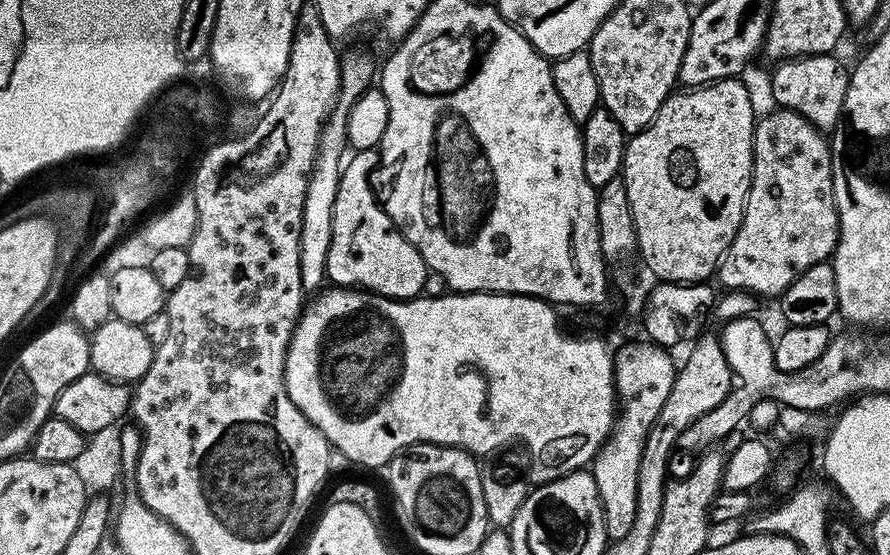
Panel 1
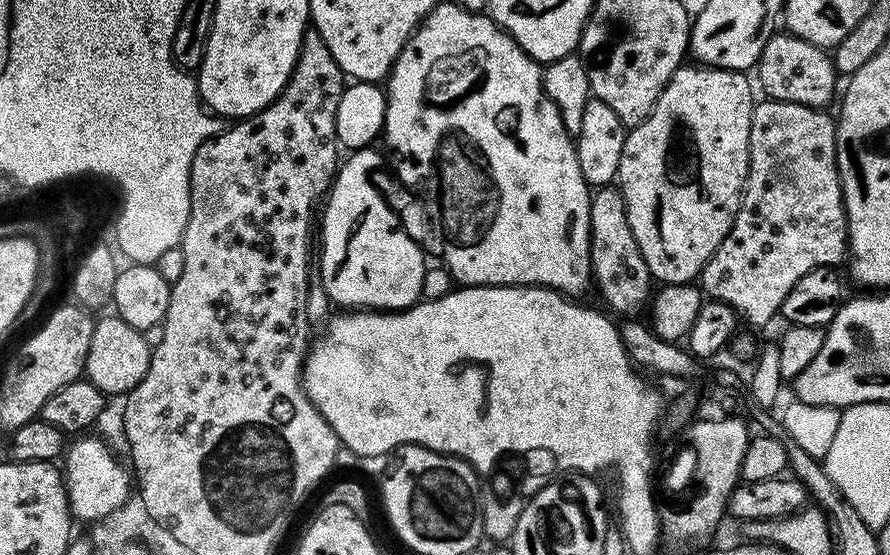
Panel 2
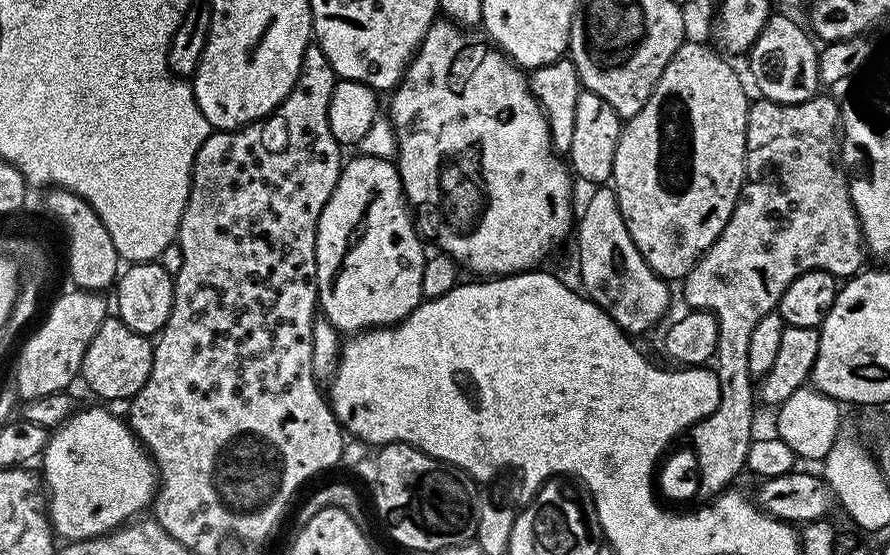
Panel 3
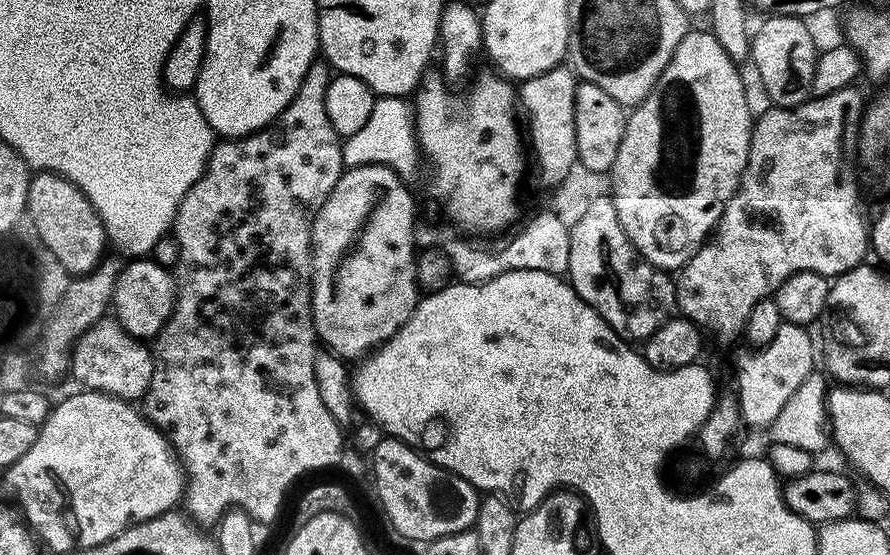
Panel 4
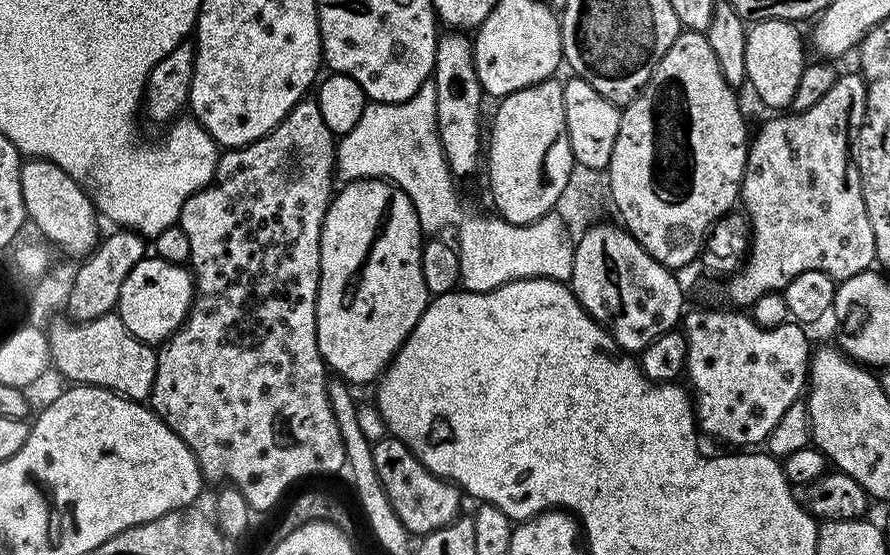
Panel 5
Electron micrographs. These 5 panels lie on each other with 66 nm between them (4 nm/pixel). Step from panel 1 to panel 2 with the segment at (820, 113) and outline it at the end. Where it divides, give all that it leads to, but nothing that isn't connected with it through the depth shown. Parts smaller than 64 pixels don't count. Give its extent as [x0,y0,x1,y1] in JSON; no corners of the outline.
[756,32,838,107]

